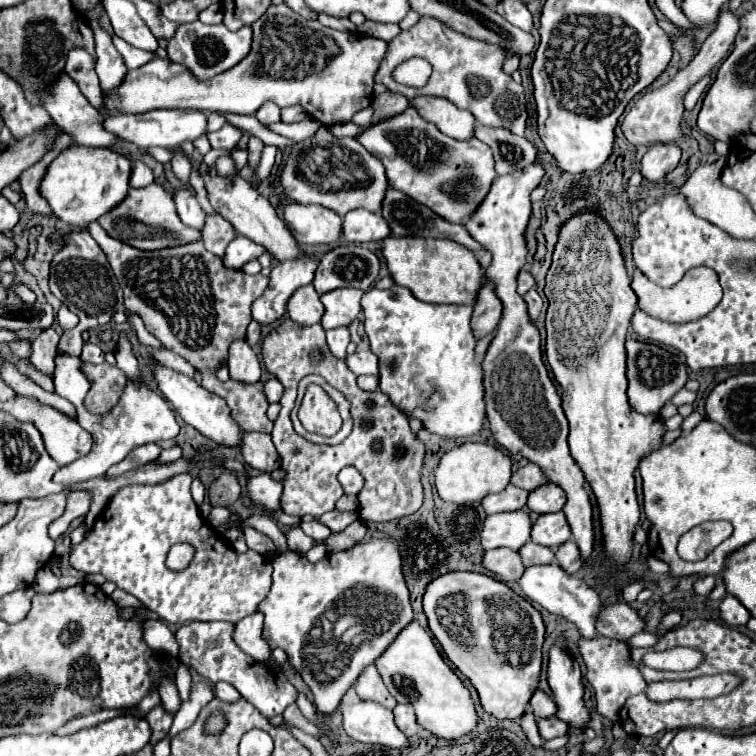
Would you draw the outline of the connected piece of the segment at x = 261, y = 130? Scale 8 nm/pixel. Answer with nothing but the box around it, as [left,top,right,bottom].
[226,114,294,146]

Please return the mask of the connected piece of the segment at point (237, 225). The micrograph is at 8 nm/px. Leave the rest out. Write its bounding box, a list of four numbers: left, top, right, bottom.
[200,172,304,260]

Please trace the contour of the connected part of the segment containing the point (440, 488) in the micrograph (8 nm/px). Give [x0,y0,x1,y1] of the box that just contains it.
[434,442,512,504]

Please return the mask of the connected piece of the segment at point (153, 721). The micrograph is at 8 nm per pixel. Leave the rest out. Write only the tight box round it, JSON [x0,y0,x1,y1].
[146,704,172,746]

